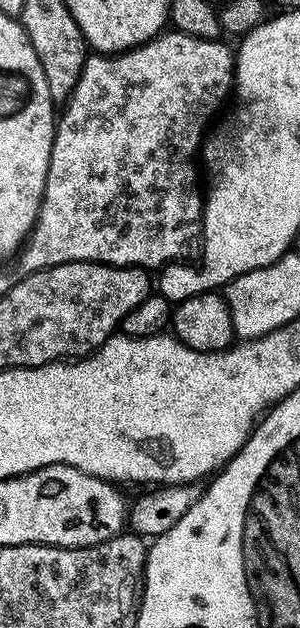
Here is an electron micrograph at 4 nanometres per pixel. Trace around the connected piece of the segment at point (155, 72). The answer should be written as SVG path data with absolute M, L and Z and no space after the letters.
M163 31L158 36L145 41L144 44L139 45L137 49L127 49L124 53L119 53L114 56L110 55L90 55L86 58L86 65L82 68L80 79L76 83L74 90L68 94L70 101L66 105L66 110L61 110L60 116L56 121L56 128L54 130L54 146L50 152L50 166L48 167L48 175L46 176L46 190L42 192L42 208L38 210L38 219L34 223L32 232L28 237L28 244L17 254L19 274L25 275L28 273L35 273L38 269L49 269L51 265L62 265L66 261L103 261L106 265L141 265L143 267L161 267L167 263L178 263L186 257L189 253L197 254L200 249L200 222L204 212L204 193L203 190L198 190L198 177L194 174L194 156L199 156L200 146L203 144L204 136L202 132L206 129L206 124L214 117L214 112L221 107L226 101L226 96L231 96L232 86L234 83L234 59L235 54L226 45L221 45L221 40L207 39L204 37L190 37L187 33L179 33L177 31Z

